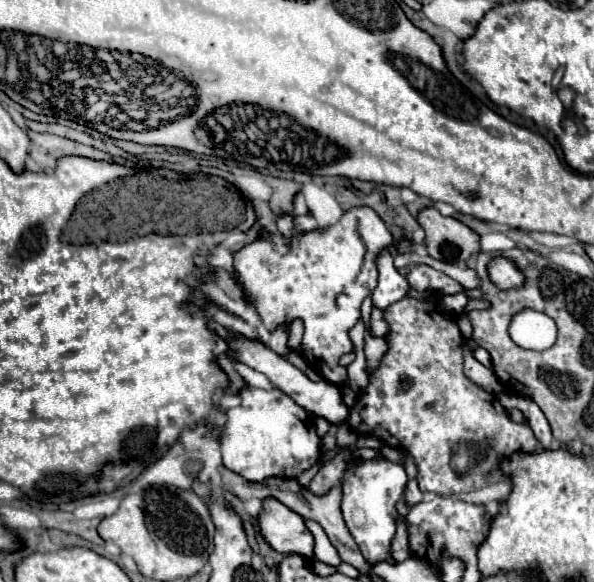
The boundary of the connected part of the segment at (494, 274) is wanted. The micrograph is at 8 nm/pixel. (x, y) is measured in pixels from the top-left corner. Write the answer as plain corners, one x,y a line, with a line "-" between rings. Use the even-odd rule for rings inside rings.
493,257
493,261
489,261
489,279
499,289
515,289
517,285
525,285
525,275
507,257

